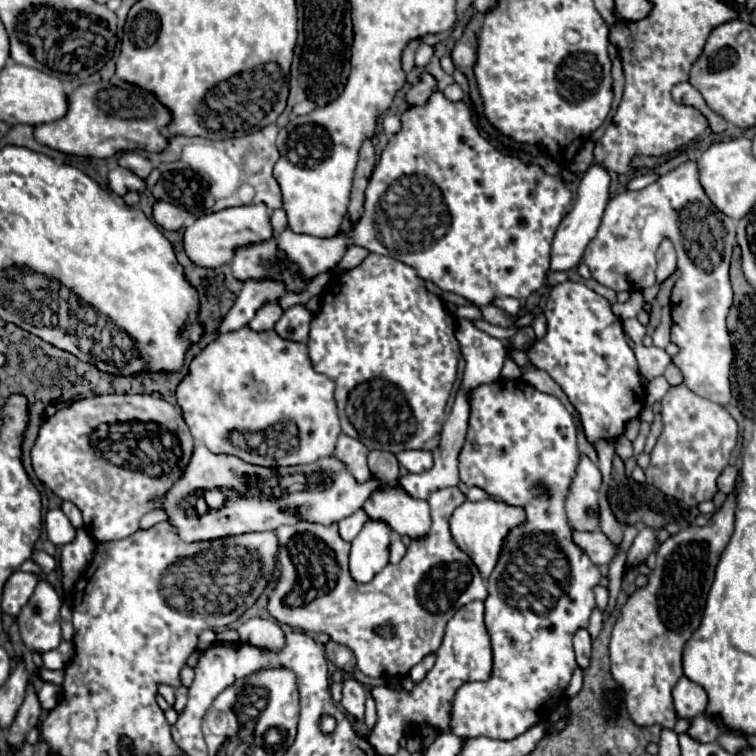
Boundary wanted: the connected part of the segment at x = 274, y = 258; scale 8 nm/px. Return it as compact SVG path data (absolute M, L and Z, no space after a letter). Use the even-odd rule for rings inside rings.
M283 209L271 211L271 227L273 227L271 239L267 239L263 243L251 243L251 245L239 247L239 251L235 251L235 255L231 259L231 273L239 281L247 281L247 279L267 281L267 279L271 279L275 283L283 283L287 287L287 291L301 293L311 283L311 279L299 279L299 267L295 267L295 263L291 263L291 259L287 259L287 255L283 255L283 251L279 251L279 247L277 247L279 233L283 229L287 229L287 217L285 217Z

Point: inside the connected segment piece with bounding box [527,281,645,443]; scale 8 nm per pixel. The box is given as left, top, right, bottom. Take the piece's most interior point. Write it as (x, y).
(584, 352)

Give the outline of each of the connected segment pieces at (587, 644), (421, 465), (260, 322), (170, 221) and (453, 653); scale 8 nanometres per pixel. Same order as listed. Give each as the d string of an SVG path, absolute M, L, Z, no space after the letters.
M581 629L575 635L575 659L577 665L581 667L581 671L585 671L589 667L589 655L591 655L591 637L587 633L587 629Z
M401 451L397 453L397 459L409 473L423 473L433 467L433 457L429 451Z
M267 303L267 305L263 305L255 313L255 317L249 323L249 327L253 331L267 331L267 329L273 329L275 327L275 323L279 321L279 317L281 317L281 307L277 303Z
M155 201L153 203L153 221L169 231L177 231L179 227L183 227L183 215L181 209L171 205L171 203L163 203L163 201Z
M471 601L467 605L463 605L453 617L451 621L447 623L447 631L445 631L445 637L443 637L443 643L437 651L437 663L433 665L431 671L427 671L425 679L421 683L415 683L413 691L405 691L405 689L391 689L389 685L377 685L371 689L371 695L375 699L375 705L377 705L377 723L369 735L369 743L375 747L375 751L379 755L395 755L399 751L399 741L403 735L407 735L407 727L413 729L413 733L421 733L423 727L431 727L435 731L441 731L441 733L447 733L451 729L451 703L455 699L455 693L457 689L463 685L463 683L469 683L469 681L487 681L491 677L491 667L493 667L493 655L491 655L491 641L489 641L489 633L485 629L485 623L483 623L483 601Z

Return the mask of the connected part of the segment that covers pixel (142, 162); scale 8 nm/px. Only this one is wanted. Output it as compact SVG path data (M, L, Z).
M127 151L127 153L123 153L123 155L119 157L119 165L131 169L133 173L137 173L137 175L143 177L143 179L147 179L147 175L149 175L151 169L153 169L153 167L151 167L151 161L149 161L147 157L135 153L135 151Z

